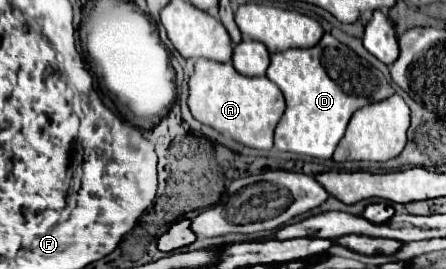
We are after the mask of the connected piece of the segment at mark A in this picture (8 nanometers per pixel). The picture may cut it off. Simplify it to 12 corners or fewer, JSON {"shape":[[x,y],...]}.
{"shape":[[197,60],[195,120],[271,150],[285,98],[267,76]]}

